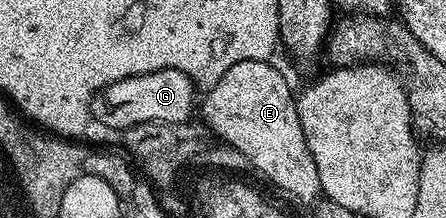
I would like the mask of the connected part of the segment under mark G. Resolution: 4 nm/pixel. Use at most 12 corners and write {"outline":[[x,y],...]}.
{"outline":[[173,69],[113,81],[91,100],[94,122],[180,125],[197,85]]}

